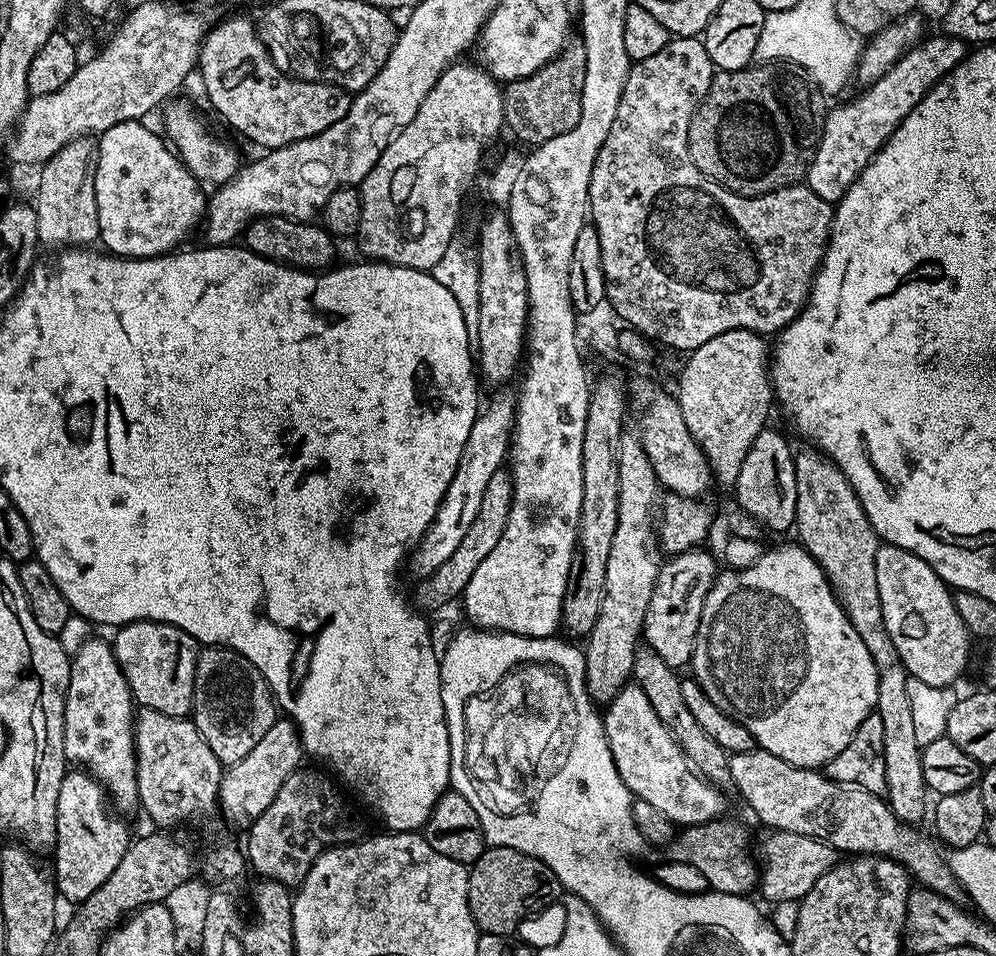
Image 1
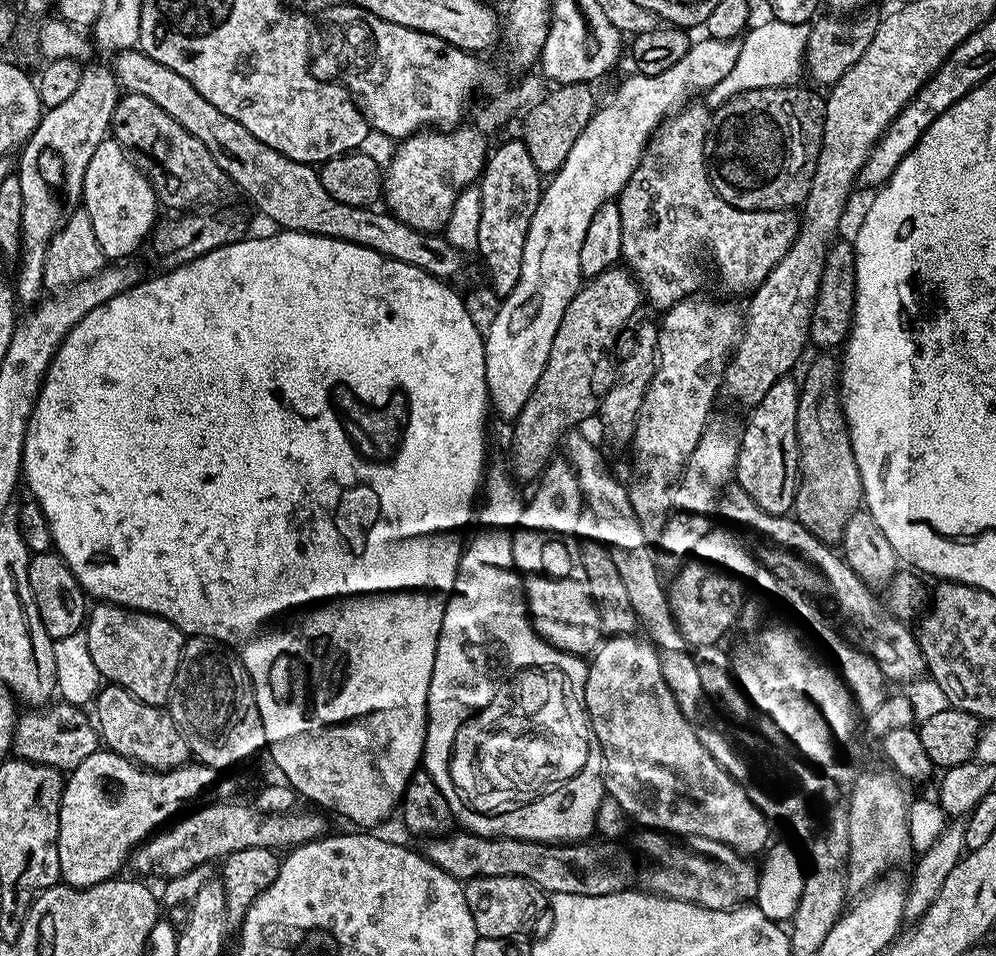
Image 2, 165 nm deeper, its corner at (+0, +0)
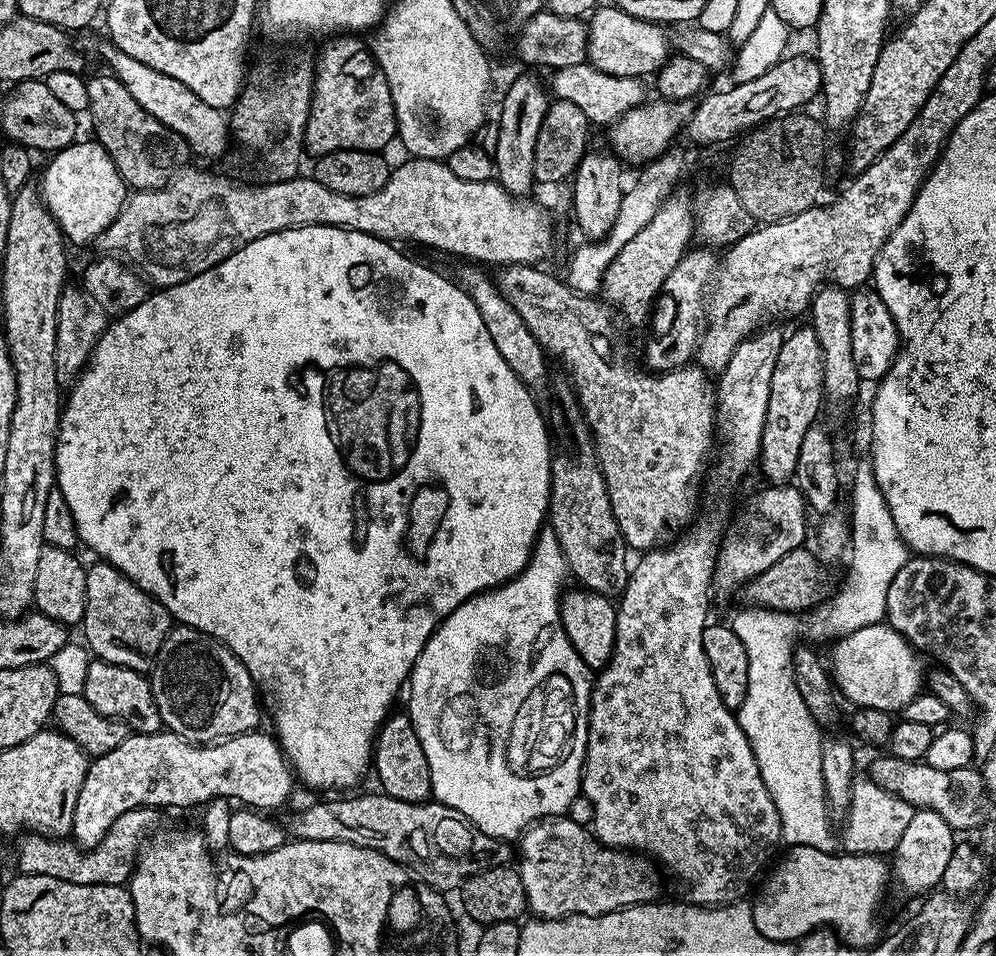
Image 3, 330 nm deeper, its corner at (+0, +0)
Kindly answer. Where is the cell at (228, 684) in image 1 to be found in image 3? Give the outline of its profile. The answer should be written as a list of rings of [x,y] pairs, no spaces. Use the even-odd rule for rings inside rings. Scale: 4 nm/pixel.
[[[173,627],[156,655],[150,679],[161,725],[191,744],[223,742],[261,727],[256,681],[240,659],[213,636],[193,628]]]

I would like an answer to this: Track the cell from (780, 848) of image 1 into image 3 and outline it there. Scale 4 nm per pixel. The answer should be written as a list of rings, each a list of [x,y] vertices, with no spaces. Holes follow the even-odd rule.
[[[567,814],[562,816],[550,816],[543,820],[535,821],[522,833],[518,840],[518,871],[522,878],[523,889],[526,890],[528,909],[539,919],[555,920],[566,916],[601,916],[604,913],[617,912],[619,908],[629,908],[635,904],[649,903],[657,897],[655,895],[658,892],[655,867],[657,868],[657,865],[643,854],[637,854],[623,848],[608,848],[605,844],[600,843],[595,835],[590,834],[589,829],[585,827],[585,825],[574,822]]]

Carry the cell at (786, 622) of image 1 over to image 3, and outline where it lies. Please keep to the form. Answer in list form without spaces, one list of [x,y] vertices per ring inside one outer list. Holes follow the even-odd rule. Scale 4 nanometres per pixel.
[[[881,622],[874,626],[866,626],[862,630],[854,630],[854,634],[837,639],[835,644],[836,649],[832,652],[832,660],[830,659],[830,672],[839,695],[841,697],[844,695],[852,706],[896,714],[903,710],[915,696],[920,695],[926,680],[925,673],[923,671],[920,673],[921,657],[909,644],[907,638],[888,627],[887,623]]]

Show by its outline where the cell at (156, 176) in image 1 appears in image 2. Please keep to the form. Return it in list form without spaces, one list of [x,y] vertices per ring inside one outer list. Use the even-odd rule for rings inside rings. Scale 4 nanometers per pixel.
[[[106,139],[94,150],[90,166],[86,166],[82,208],[94,228],[94,238],[102,246],[102,254],[109,261],[120,262],[140,243],[149,239],[158,223],[158,201],[152,184],[137,170],[131,158],[114,139]]]

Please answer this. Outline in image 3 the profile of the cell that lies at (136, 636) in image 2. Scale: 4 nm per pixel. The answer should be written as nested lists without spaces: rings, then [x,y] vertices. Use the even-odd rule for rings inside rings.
[[[96,562],[93,568],[86,571],[86,610],[82,621],[84,628],[83,643],[95,659],[105,660],[114,666],[126,666],[135,672],[147,673],[156,662],[156,655],[168,633],[172,631],[174,621],[171,614],[146,590],[142,590],[126,574],[122,574],[113,564]]]

